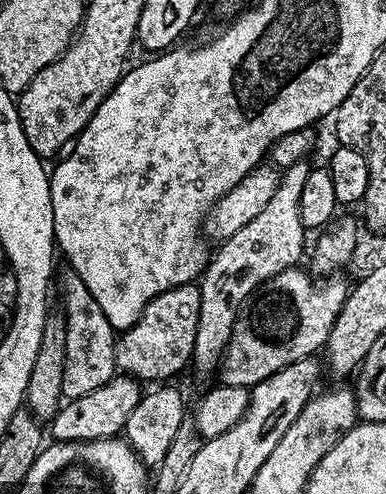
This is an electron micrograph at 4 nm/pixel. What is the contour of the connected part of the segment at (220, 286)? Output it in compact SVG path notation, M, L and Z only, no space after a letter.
M306 160L285 169L278 177L275 193L268 206L252 222L217 245L218 253L209 257L200 277L200 318L196 322L196 342L192 368L202 376L219 371L222 356L232 338L232 326L245 300L268 278L295 267L308 248L308 230L300 222L300 193L308 179L311 165Z

